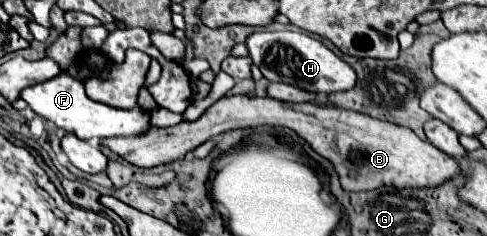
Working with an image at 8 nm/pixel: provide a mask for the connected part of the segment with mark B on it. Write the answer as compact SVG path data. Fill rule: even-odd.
M224 96L214 102L196 122L182 122L170 128L152 128L130 138L106 138L100 144L108 146L134 166L152 168L176 158L184 158L196 146L222 132L252 126L284 126L294 130L314 148L314 152L332 162L346 192L364 192L380 186L436 186L460 172L458 162L452 156L440 152L430 142L420 140L408 128L336 106L320 106L314 102L290 104L258 96Z

